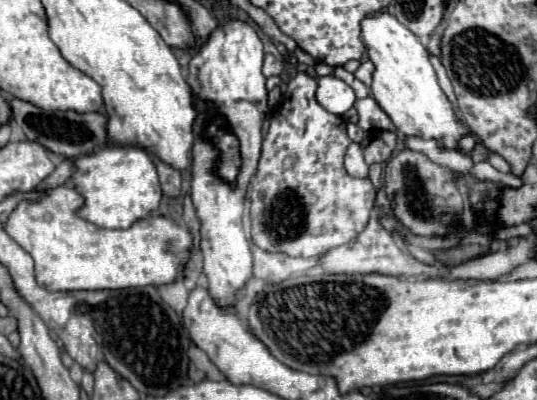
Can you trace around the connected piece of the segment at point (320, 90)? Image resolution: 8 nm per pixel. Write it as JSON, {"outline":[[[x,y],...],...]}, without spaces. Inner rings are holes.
{"outline":[[[319,77],[319,87],[317,87],[317,103],[325,107],[333,115],[345,115],[353,103],[355,103],[355,93],[353,89],[343,83],[337,77]]]}

